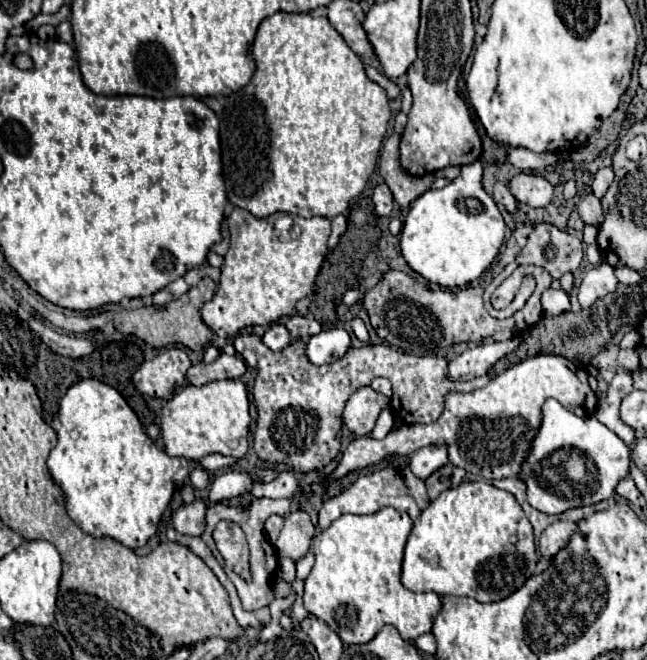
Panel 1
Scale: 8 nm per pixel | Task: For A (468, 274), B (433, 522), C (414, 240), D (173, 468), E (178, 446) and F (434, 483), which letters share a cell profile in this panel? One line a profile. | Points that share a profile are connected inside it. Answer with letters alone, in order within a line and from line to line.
A C
B
D
E
F

